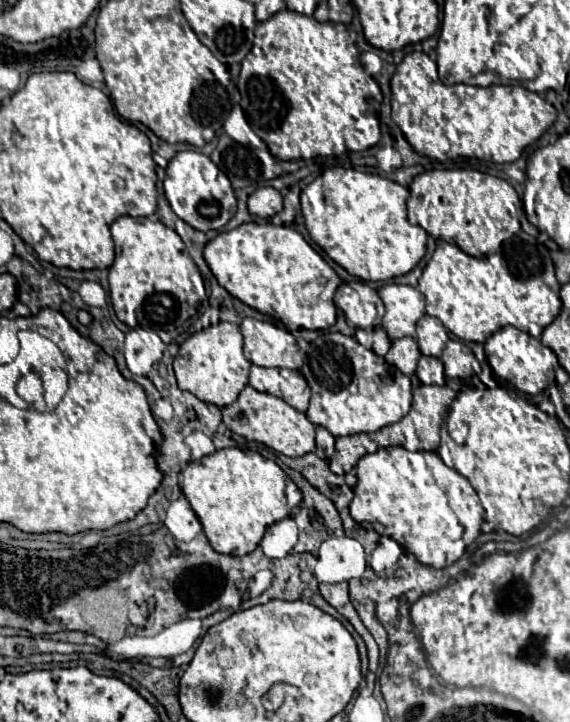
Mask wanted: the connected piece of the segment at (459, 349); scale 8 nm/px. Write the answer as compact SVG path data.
M459 339L447 341L441 361L445 365L445 375L449 379L455 379L455 377L465 379L465 377L479 375L482 371L473 351L465 343L461 343Z

